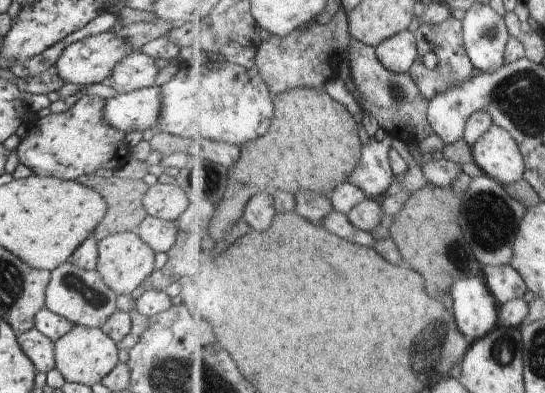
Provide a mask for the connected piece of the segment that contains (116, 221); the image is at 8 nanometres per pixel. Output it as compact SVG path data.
M86 174L78 178L79 184L84 184L99 193L104 199L108 210L104 214L102 221L95 227L96 240L101 240L110 234L118 232L136 232L138 224L147 216L147 211L143 206L143 197L148 191L149 185L142 179L120 178L116 175L111 177L101 177Z

